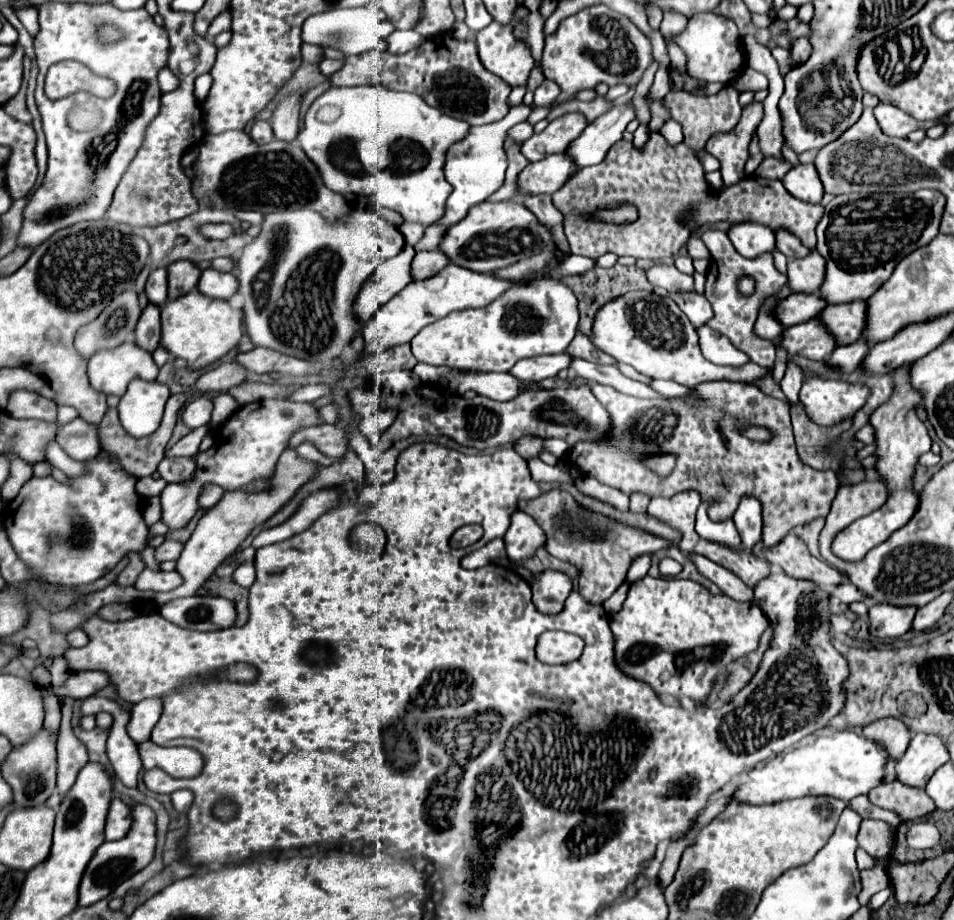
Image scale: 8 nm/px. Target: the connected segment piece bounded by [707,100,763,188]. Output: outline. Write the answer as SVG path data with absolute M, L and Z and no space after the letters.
M755 100L743 108L743 116L731 132L715 134L709 138L707 152L721 162L723 188L737 184L745 176L743 166L751 156L749 144L761 120L763 120L763 102Z

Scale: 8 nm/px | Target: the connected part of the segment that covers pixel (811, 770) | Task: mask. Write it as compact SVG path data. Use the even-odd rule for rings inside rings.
M843 730L837 732L833 738L819 738L815 744L795 748L787 754L775 756L763 768L755 768L749 774L749 782L737 786L731 798L749 806L775 804L781 800L823 796L823 794L849 802L851 798L859 794L867 794L871 788L881 784L885 762L887 762L887 754L879 744L851 730Z

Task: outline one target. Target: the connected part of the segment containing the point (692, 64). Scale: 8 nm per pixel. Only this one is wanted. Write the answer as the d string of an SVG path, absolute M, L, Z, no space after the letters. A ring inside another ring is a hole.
M701 12L699 16L691 16L687 22L687 28L667 38L667 42L679 44L679 48L687 54L687 70L693 78L699 78L705 82L729 84L743 70L745 52L743 52L743 42L735 22L723 16L717 16L713 12Z

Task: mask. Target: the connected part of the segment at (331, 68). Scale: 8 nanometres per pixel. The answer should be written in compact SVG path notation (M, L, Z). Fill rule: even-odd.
M323 58L319 62L319 70L325 74L325 76L331 76L333 72L337 72L339 68L343 66L343 60L331 60L331 58Z

